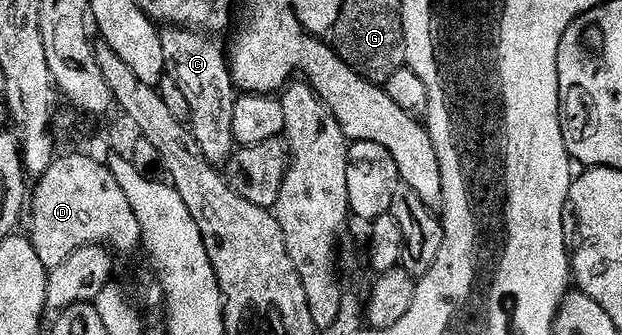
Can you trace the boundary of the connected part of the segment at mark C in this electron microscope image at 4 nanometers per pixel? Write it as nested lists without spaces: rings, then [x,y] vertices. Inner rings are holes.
[[[168,26],[161,31],[164,70],[174,78],[190,106],[190,127],[202,154],[212,164],[227,165],[237,147],[234,138],[234,106],[238,89],[232,80],[229,57],[215,44],[211,35],[192,26]]]

